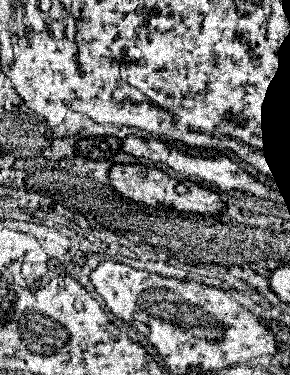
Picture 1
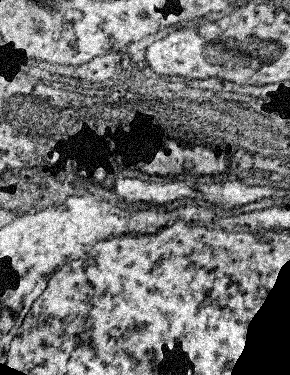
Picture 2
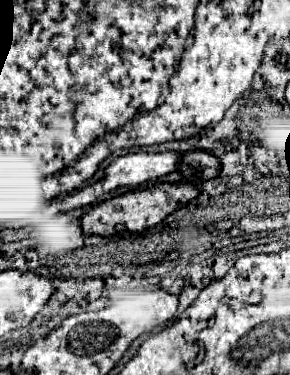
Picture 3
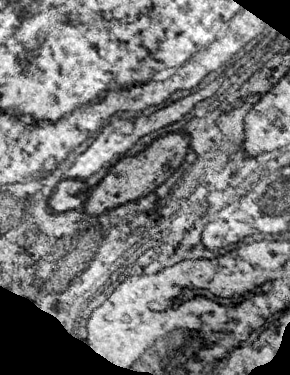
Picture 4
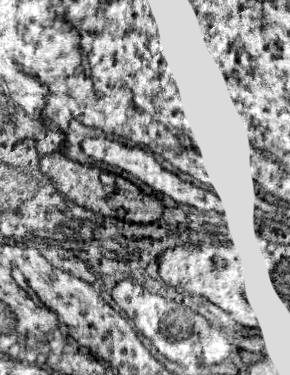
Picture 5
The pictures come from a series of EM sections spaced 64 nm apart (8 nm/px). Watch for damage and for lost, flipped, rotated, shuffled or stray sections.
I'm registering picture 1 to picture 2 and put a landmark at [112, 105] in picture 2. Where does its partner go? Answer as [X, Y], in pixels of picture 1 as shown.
[82, 212]

